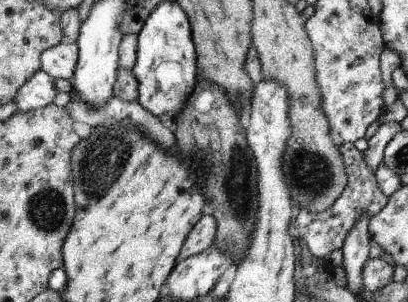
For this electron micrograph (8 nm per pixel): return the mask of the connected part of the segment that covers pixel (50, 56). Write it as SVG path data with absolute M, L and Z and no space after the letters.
M64 40L46 50L42 54L41 61L41 69L54 80L63 78L71 81L78 62L77 43Z

